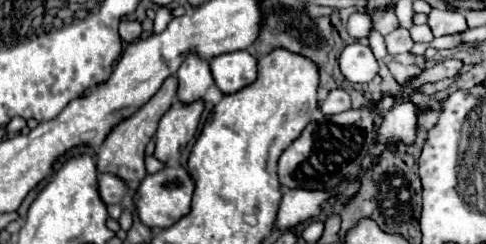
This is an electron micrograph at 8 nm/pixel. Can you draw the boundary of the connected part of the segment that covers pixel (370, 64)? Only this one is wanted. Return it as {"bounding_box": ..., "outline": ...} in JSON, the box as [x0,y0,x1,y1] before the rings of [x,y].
{"bounding_box":[339,43,379,83],"outline":[[[351,43],[341,51],[339,69],[351,83],[369,83],[377,75],[379,65],[367,45]]]}

